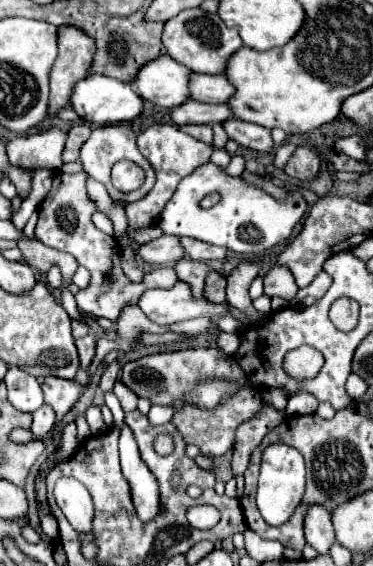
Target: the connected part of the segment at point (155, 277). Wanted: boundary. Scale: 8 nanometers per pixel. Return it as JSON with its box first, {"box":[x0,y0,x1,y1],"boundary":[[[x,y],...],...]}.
{"box":[36,173,180,321],"boundary":[[[56,173],[52,191],[46,195],[46,199],[40,205],[40,219],[36,225],[36,239],[44,245],[70,253],[82,267],[86,267],[92,273],[90,287],[76,293],[76,305],[82,313],[88,313],[92,317],[106,317],[114,321],[122,307],[126,303],[136,303],[140,295],[148,289],[160,287],[170,289],[180,279],[174,271],[174,267],[158,267],[144,275],[140,283],[132,283],[128,277],[124,277],[120,269],[120,255],[116,249],[116,239],[98,231],[92,223],[92,213],[96,211],[96,205],[90,201],[86,193],[86,173],[68,175],[68,173]]]}

